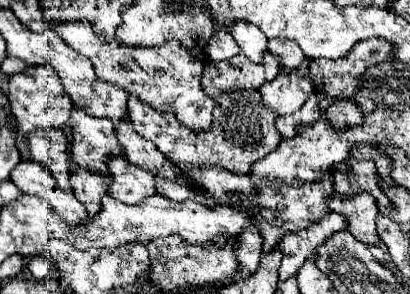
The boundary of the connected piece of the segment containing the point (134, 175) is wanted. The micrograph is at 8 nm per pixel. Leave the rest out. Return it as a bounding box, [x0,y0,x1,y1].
[109,156,155,204]

